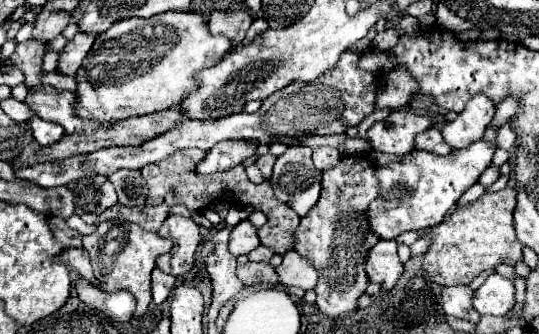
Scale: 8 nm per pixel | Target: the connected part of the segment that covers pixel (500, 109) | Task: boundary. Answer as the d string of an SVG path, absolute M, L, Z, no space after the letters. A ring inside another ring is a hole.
M505 97L505 101L501 101L501 105L497 105L493 125L501 127L505 121L509 121L517 113L517 105L515 103L517 103L517 97Z

